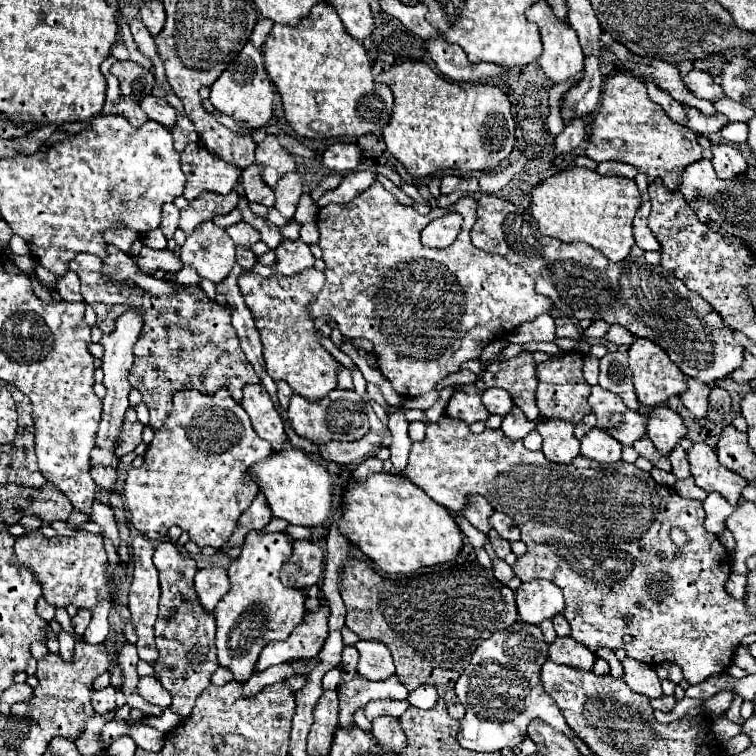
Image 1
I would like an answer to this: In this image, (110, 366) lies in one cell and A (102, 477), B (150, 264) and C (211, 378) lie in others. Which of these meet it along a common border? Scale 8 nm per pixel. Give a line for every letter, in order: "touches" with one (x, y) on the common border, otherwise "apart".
A: touches (105, 466)
B: apart
C: touches (134, 342)

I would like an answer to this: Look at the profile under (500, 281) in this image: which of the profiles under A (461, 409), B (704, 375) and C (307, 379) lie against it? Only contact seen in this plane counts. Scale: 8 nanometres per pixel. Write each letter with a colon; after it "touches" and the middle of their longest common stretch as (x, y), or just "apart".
A: apart
B: touches (506, 259)
C: touches (314, 298)

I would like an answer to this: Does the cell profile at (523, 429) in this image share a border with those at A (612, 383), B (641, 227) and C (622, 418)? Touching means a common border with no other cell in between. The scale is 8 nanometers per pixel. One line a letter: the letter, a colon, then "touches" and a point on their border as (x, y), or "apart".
A: apart
B: apart
C: apart

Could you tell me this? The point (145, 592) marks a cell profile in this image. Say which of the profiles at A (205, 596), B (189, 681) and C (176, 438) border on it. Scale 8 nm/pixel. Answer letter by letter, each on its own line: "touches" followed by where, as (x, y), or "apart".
A: apart
B: touches (158, 603)
C: touches (147, 538)

